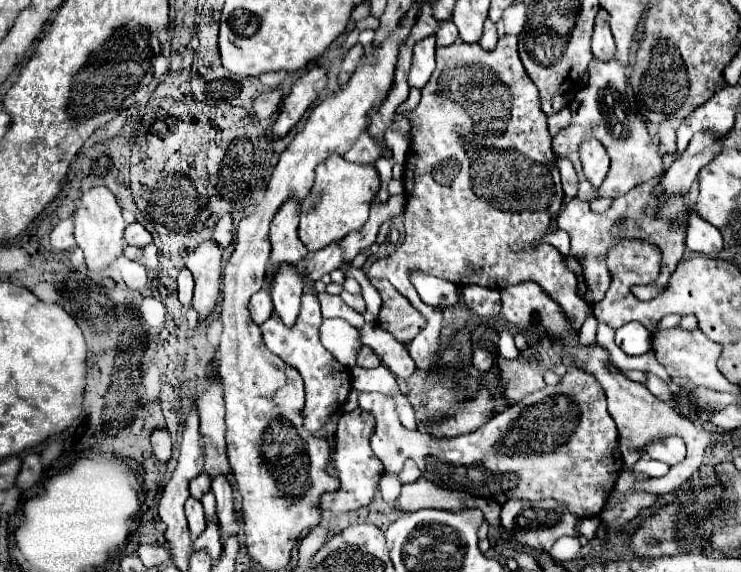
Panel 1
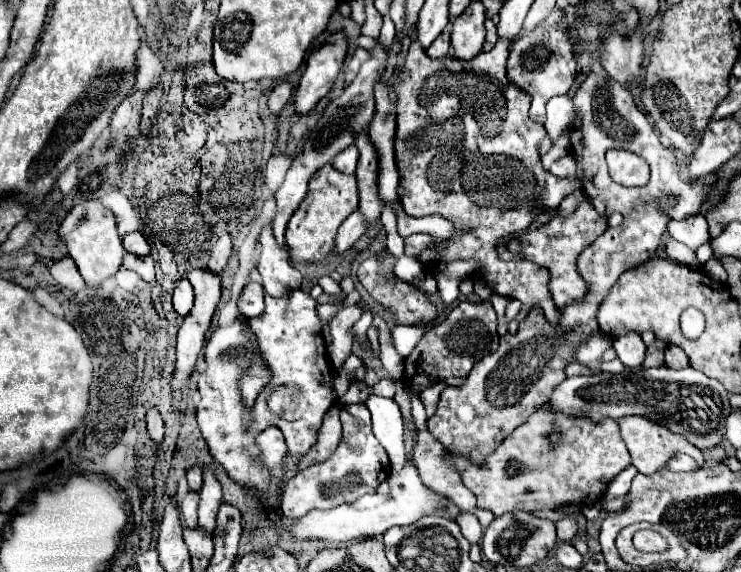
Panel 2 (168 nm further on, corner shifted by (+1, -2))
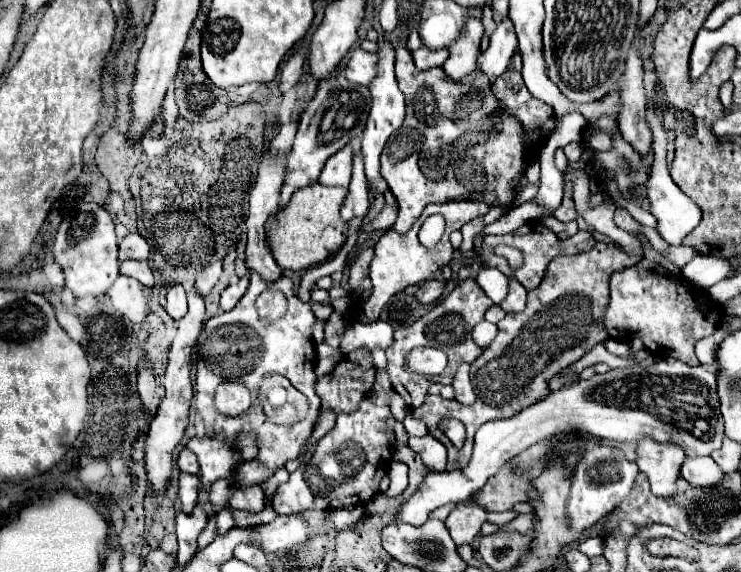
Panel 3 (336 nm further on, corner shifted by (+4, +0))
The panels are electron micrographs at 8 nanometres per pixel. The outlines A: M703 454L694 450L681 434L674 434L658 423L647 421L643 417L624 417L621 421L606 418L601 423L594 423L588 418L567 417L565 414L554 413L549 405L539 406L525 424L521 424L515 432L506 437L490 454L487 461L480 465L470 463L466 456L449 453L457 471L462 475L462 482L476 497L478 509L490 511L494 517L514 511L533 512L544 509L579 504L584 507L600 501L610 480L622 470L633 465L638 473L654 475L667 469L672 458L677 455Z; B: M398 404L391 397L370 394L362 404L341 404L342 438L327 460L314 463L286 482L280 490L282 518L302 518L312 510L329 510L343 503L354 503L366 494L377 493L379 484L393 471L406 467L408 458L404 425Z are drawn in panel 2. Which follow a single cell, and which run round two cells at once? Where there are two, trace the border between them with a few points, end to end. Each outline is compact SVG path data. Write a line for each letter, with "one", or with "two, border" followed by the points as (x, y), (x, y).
A: two, border (617, 421), (621, 438), (632, 464)
B: two, border (365, 403), (365, 407), (370, 415), (373, 435), (386, 452), (390, 471)

